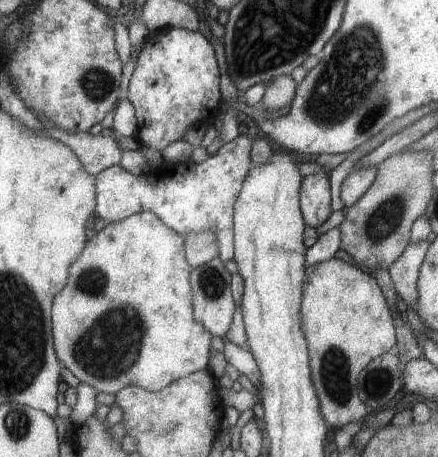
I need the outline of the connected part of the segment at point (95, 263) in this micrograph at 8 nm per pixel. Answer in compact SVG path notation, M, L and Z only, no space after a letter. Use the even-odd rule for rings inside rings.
M139 212L120 222L108 222L106 227L86 241L81 257L69 267L67 285L54 297L52 307L52 334L54 348L59 361L70 369L80 382L91 385L98 392L117 393L125 386L139 386L149 391L157 391L172 381L181 379L194 371L207 368L212 335L205 326L194 318L193 292L190 282L192 267L186 260L185 242L182 235L167 227L153 212Z

